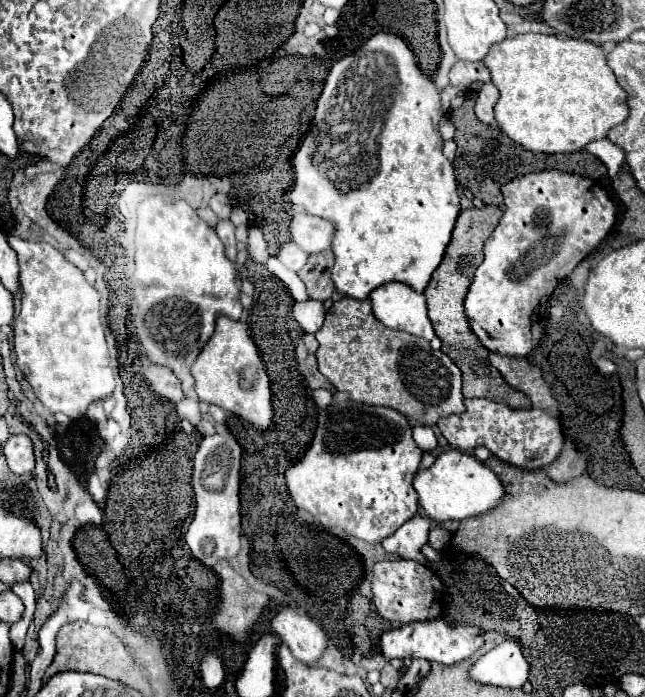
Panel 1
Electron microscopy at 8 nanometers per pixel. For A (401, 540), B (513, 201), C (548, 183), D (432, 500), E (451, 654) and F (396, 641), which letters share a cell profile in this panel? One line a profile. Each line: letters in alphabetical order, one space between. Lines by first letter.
A
B C
D
E F

